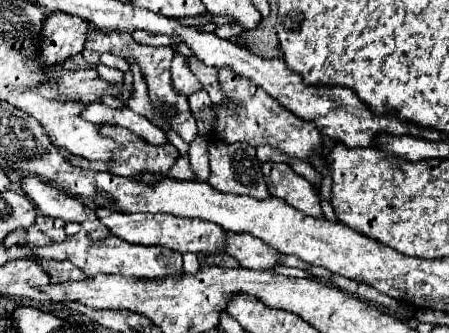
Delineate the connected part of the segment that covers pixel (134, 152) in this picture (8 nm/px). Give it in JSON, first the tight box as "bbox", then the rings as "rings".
{"bbox":[56,125,180,175],"rings":[[[98,125],[98,131],[100,135],[104,137],[110,137],[114,139],[120,147],[116,151],[112,151],[112,161],[106,163],[106,161],[88,161],[88,159],[82,159],[78,155],[72,155],[70,151],[66,151],[64,147],[56,147],[58,153],[68,159],[72,165],[76,167],[82,167],[82,169],[94,169],[94,171],[112,171],[116,175],[136,175],[140,171],[148,171],[148,173],[158,173],[158,175],[168,175],[170,167],[176,163],[176,159],[180,157],[176,147],[174,145],[160,145],[160,147],[154,147],[150,143],[146,143],[142,137],[138,137],[136,133],[132,133],[130,129],[126,127],[120,127],[120,125]]]}

